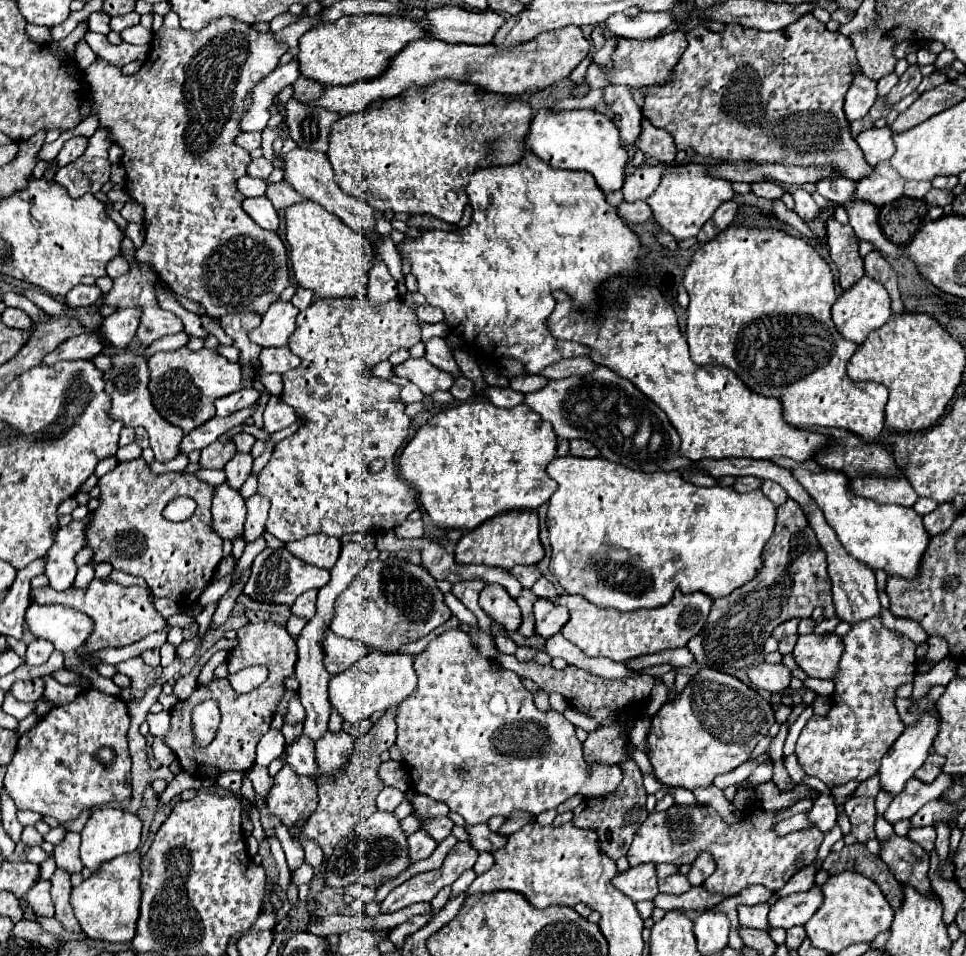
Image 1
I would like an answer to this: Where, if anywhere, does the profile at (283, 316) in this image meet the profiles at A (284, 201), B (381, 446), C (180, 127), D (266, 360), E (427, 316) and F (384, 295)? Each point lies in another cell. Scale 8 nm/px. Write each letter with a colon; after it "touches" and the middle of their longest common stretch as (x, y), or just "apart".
A: apart
B: touches (293, 328)
C: touches (270, 306)
D: touches (274, 346)
E: apart
F: apart

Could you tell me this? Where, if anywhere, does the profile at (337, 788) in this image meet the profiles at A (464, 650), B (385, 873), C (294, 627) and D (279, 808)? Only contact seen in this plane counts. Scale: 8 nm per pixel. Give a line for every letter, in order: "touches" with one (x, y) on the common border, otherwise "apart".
A: touches (396, 726)
B: touches (350, 834)
C: apart
D: touches (313, 811)

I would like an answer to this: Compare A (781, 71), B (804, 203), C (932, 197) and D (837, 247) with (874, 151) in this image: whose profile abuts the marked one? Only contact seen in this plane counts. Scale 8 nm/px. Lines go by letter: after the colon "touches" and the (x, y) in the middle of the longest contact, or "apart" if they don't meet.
A: touches (863, 153)
B: apart
C: apart
D: apart

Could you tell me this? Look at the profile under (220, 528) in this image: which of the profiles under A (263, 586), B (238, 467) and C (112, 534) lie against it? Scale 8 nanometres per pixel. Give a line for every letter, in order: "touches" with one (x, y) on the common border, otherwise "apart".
A: apart
B: touches (232, 487)
C: touches (210, 518)

